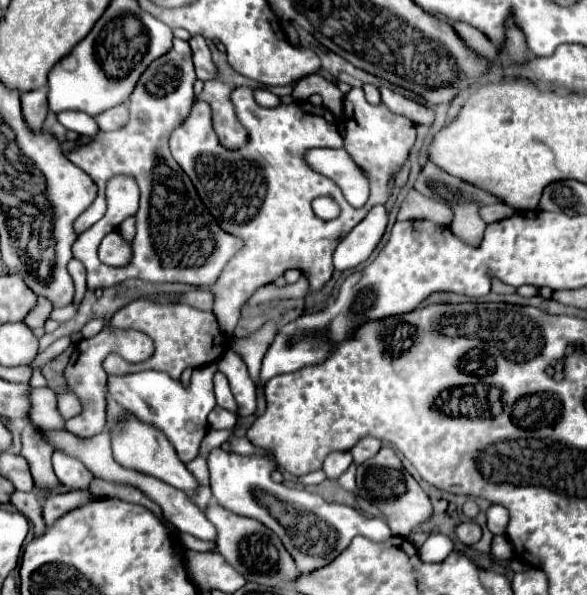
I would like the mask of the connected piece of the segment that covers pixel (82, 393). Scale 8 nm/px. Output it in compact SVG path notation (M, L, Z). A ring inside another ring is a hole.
M107 327L99 335L87 339L87 341L79 341L75 345L75 351L73 351L63 375L65 375L67 387L77 395L77 399L81 401L81 407L83 407L83 411L79 415L75 415L75 417L71 417L67 421L67 431L77 435L77 437L95 437L95 435L99 435L105 429L107 374L103 370L102 363L109 353L119 353L129 363L141 363L141 361L151 357L153 343L151 343L149 335L145 335L141 331Z

